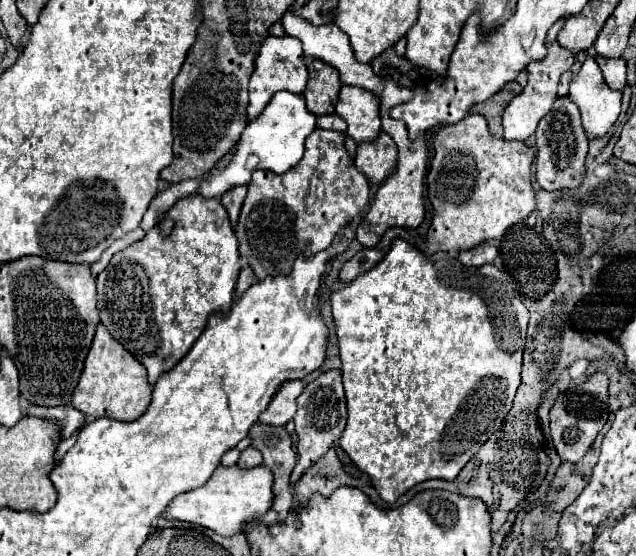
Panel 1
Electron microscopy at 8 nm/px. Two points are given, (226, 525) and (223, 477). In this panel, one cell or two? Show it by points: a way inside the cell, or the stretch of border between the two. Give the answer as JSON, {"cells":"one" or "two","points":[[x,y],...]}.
{"cells":"one","points":[[232,519],[239,502]]}

